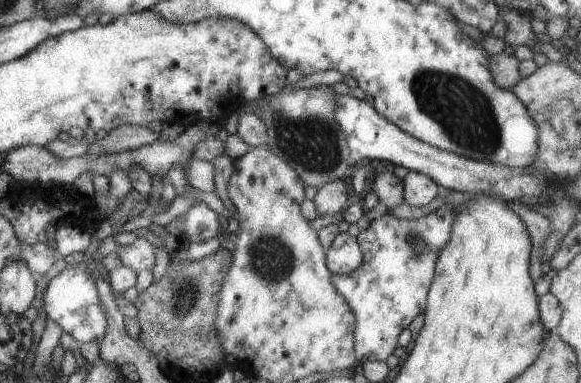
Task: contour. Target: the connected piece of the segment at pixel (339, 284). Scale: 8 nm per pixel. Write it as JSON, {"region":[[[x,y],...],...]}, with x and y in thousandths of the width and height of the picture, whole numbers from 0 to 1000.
{"region":[[[762,530],[718,572],[659,559],[628,582],[613,634],[623,663],[620,692],[592,718],[568,715],[568,739],[609,815],[609,927],[616,950],[663,943],[683,903],[685,872],[733,807],[733,773],[747,718],[747,687],[771,619],[785,538]]]}

